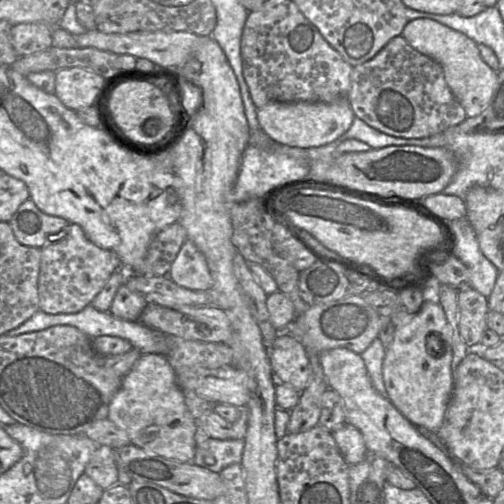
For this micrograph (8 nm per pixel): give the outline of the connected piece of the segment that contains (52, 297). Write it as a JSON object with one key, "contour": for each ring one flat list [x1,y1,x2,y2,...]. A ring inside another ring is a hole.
{"contour":[[68,224,59,233,51,236,50,242,41,249,41,263,38,277,39,310,48,314,70,314,81,311,103,288,109,277,119,268,121,262,117,254,92,243,78,224]]}

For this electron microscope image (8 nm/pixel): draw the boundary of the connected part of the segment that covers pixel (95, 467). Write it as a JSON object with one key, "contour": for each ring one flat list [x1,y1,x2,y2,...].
{"contour":[[107,445,99,446,84,473,103,490,115,485,118,481,115,450]]}

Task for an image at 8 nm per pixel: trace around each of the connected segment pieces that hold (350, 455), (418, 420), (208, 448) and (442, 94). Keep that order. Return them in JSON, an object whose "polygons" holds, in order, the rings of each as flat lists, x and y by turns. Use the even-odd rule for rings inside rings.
{"polygons":[[[345,423,331,433,348,465,358,464,369,455,364,438,356,427]],[[424,301,419,312,405,325,395,328,394,339,385,350,382,374,388,399,393,406,413,425,431,432,440,428,453,392,452,330,439,303]],[[209,437,201,447,196,446,192,463,219,473,230,464,241,463,243,446,242,439,218,440],[207,452,213,455,214,464,205,463,204,457]],[[402,35,390,40,372,59,353,67,347,100,355,117,380,132,406,139,433,136,467,118,464,108,446,83,441,65,412,48]]]}

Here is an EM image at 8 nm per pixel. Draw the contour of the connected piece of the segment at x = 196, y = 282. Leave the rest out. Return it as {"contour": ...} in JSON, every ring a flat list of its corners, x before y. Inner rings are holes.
{"contour":[[189,239,181,246,168,277,177,285,193,291,210,291,213,286,205,256]]}

